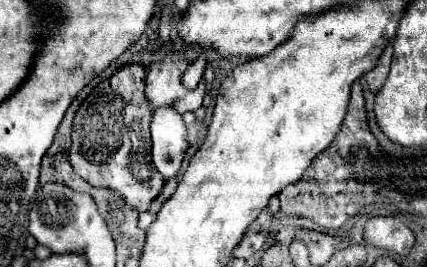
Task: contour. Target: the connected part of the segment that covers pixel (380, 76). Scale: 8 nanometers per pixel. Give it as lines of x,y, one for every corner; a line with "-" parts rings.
388,45
388,47
384,49
384,53
380,55
380,63
378,63
372,71
368,71
368,73
364,75
370,91
374,91
374,93
380,91
380,87
384,85
384,81
386,81
386,77
388,77
390,63
392,63
392,45

